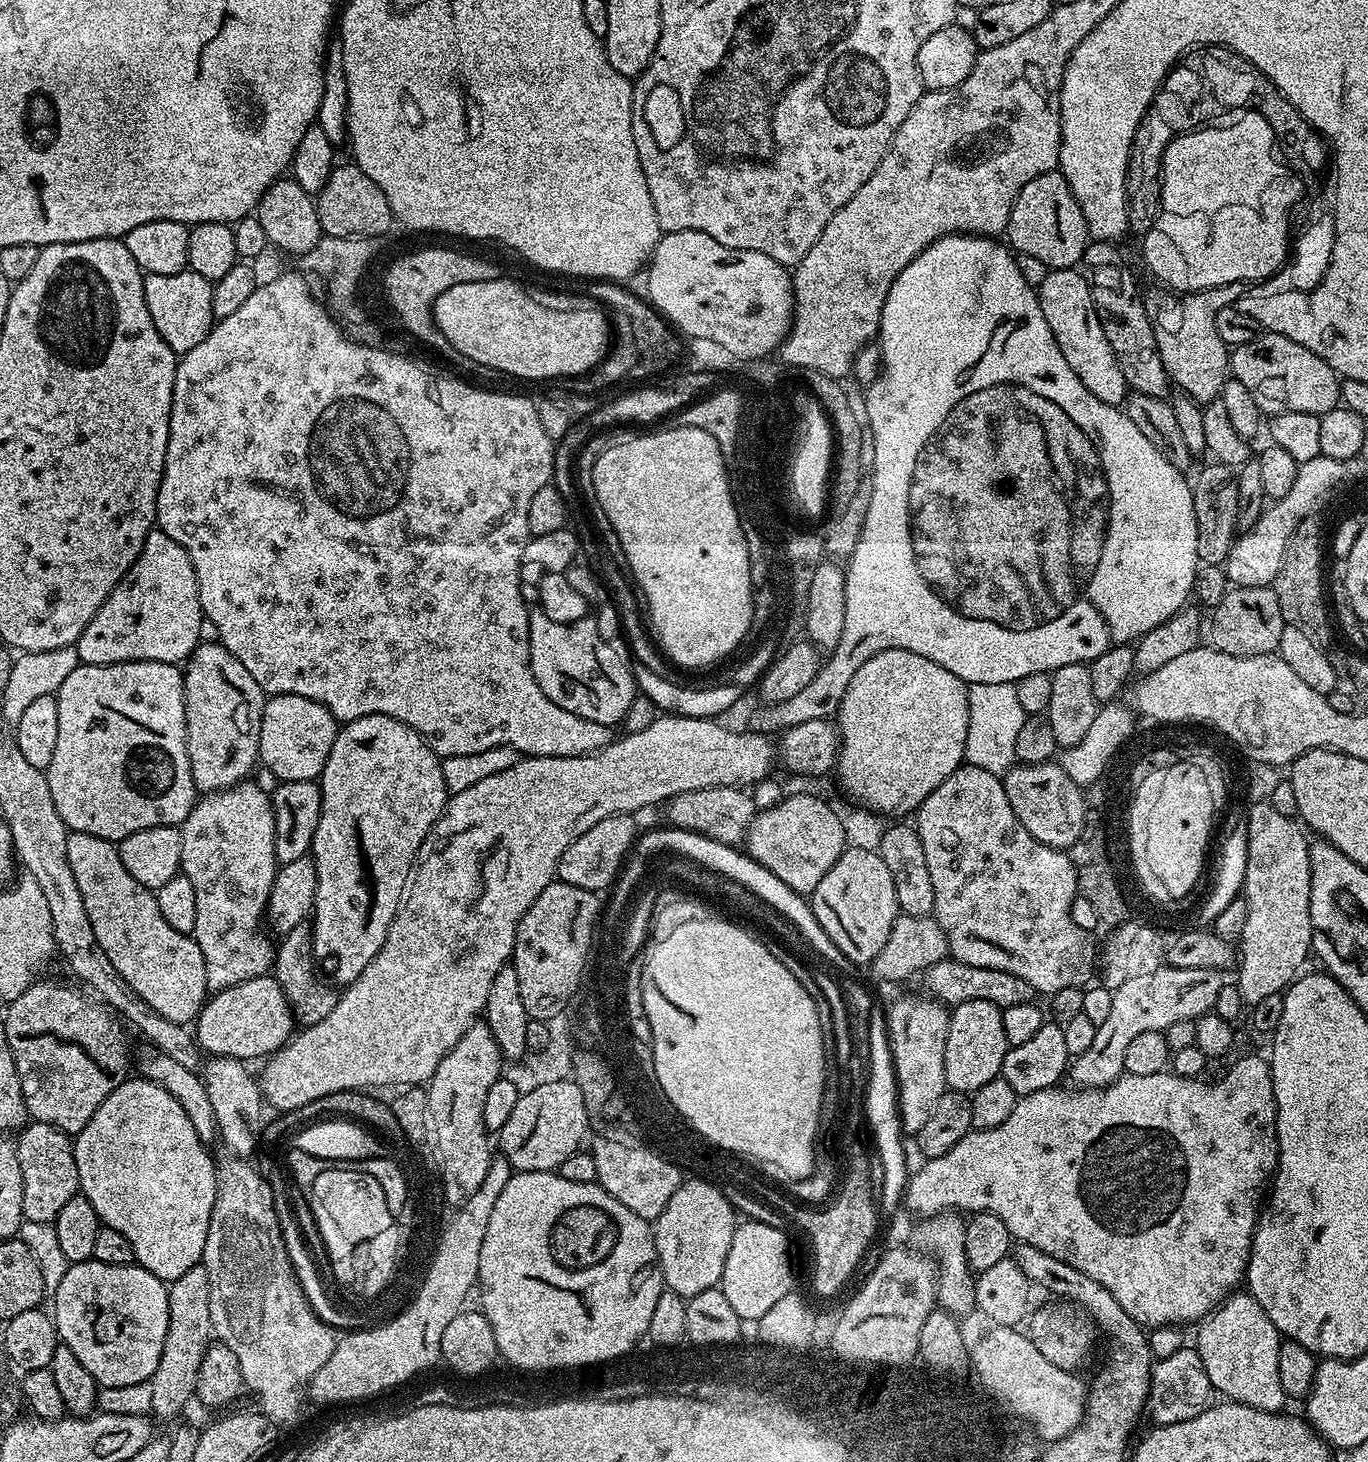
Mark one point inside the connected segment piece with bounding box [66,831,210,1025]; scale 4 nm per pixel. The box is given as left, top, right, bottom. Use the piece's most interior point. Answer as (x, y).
(165, 967)

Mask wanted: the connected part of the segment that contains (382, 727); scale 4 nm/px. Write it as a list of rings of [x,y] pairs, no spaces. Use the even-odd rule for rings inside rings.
[[[370,714],[357,720],[347,721],[337,731],[334,746],[330,746],[330,758],[319,774],[318,783],[322,794],[322,810],[320,811],[318,830],[314,830],[314,842],[310,853],[311,860],[316,864],[316,897],[310,917],[312,959],[317,969],[323,975],[325,972],[329,976],[325,977],[333,985],[347,986],[356,981],[358,974],[362,974],[362,970],[366,970],[366,966],[370,966],[374,954],[378,954],[378,950],[382,950],[382,942],[386,942],[386,934],[394,922],[396,912],[400,909],[400,899],[402,898],[402,890],[406,886],[406,878],[411,874],[412,865],[416,863],[416,858],[420,855],[420,847],[426,834],[430,834],[438,817],[443,816],[444,806],[450,799],[450,793],[442,778],[441,757],[433,752],[432,747],[413,728],[390,718],[386,714]]]

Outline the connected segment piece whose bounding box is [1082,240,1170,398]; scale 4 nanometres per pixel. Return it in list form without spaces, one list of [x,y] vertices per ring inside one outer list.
[[[1091,241],[1084,252],[1082,271],[1088,278],[1088,285],[1092,288],[1092,301],[1096,307],[1098,318],[1102,322],[1102,330],[1106,330],[1106,338],[1118,358],[1118,366],[1122,370],[1122,378],[1126,378],[1129,389],[1138,394],[1150,394],[1161,398],[1169,395],[1169,376],[1163,368],[1159,348],[1156,345],[1156,330],[1153,317],[1144,309],[1144,300],[1136,289],[1136,280],[1130,269],[1124,265],[1124,256],[1117,245],[1109,241]]]

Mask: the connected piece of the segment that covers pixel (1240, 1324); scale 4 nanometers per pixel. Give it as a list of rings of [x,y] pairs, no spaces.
[[[1240,1290],[1229,1296],[1214,1311],[1209,1312],[1203,1320],[1199,1321],[1197,1328],[1200,1329],[1196,1332],[1194,1347],[1201,1356],[1202,1366],[1205,1367],[1213,1389],[1224,1395],[1221,1397],[1263,1412],[1283,1413],[1285,1411],[1286,1397],[1281,1385],[1281,1377],[1278,1374],[1278,1356],[1282,1337],[1280,1331],[1274,1326],[1274,1322],[1270,1322],[1266,1310],[1258,1306],[1258,1302],[1251,1294]]]

